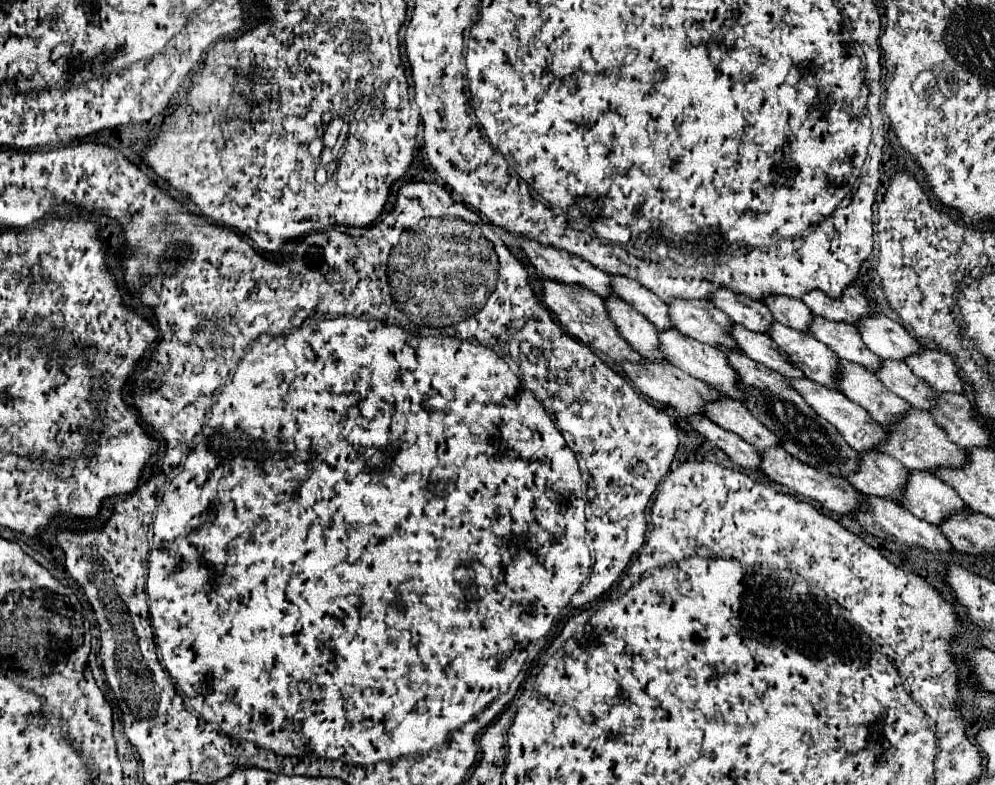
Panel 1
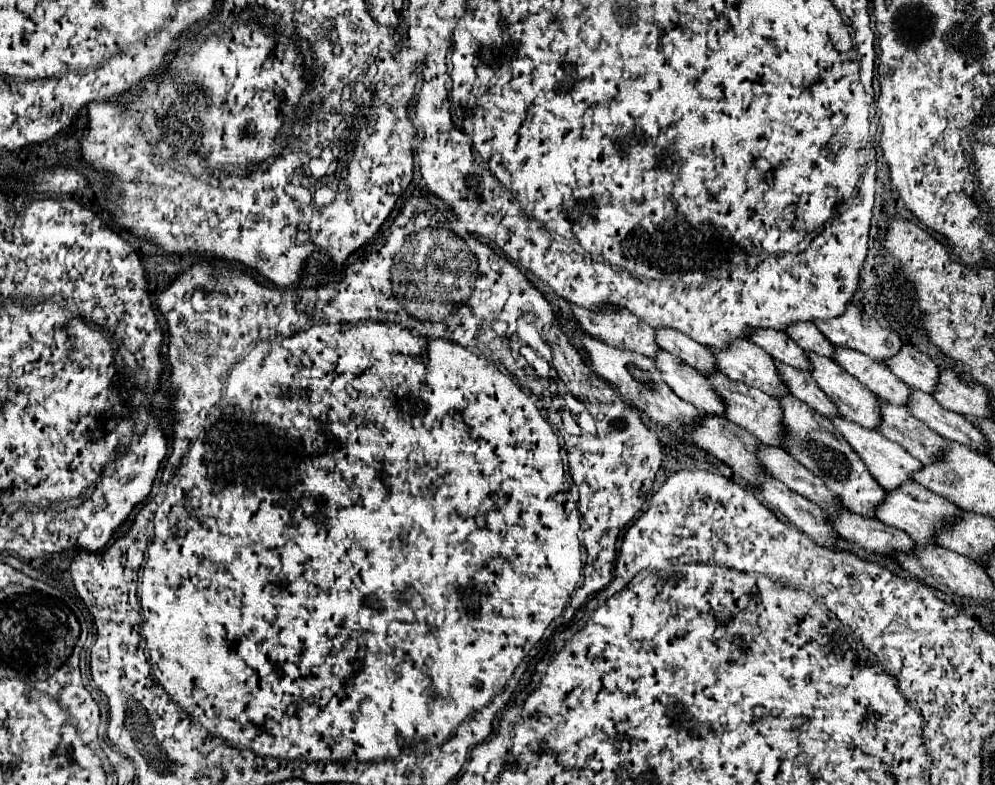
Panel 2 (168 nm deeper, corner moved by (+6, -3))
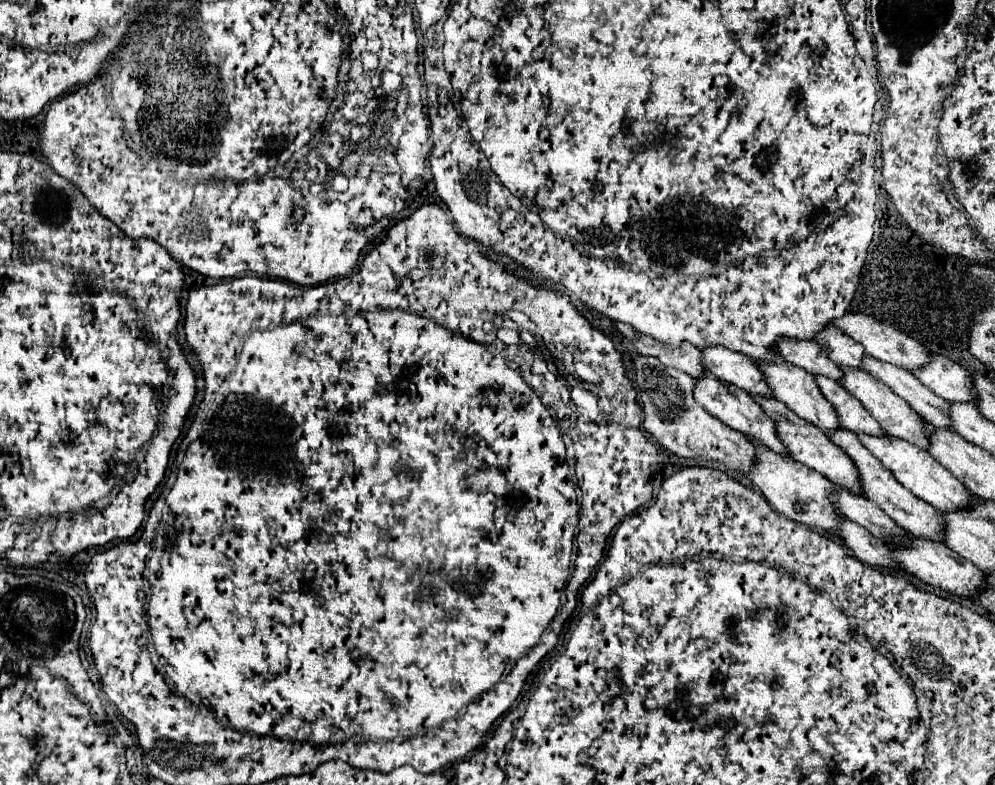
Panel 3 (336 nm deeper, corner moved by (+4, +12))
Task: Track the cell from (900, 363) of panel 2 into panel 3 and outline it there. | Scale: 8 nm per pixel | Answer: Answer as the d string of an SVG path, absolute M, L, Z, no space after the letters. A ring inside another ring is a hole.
M933 354L927 366L915 370L915 376L921 384L947 402L977 402L971 374L945 356Z

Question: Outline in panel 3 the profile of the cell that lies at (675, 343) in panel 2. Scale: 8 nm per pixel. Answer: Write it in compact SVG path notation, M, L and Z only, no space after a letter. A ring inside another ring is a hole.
M711 346L711 348L703 350L703 362L705 362L705 368L715 378L719 378L727 384L733 384L751 396L773 398L773 390L769 388L763 372L759 370L755 360L749 360L747 356L727 350L723 346ZM751 384L761 384L767 390L765 392L751 392L751 388L749 388Z

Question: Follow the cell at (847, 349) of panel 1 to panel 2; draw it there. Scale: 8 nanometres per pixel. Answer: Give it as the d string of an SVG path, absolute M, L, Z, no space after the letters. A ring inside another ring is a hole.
M835 347L835 363L859 379L859 383L869 387L877 397L889 403L907 405L907 385L899 381L883 363L875 363L871 357L861 351L851 351L849 347Z

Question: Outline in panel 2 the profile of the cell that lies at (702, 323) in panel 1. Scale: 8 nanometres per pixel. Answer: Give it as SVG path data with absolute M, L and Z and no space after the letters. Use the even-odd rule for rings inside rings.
M735 339L735 343L731 343L731 351L715 351L715 347L707 349L715 355L719 371L727 377L745 381L747 385L757 387L771 397L787 393L787 387L781 383L777 369L773 365L773 357L767 355L755 343Z

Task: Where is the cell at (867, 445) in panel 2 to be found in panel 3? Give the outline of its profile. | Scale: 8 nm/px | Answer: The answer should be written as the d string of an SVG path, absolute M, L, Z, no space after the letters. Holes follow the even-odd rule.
M859 434L861 444L885 466L893 472L893 476L907 488L911 490L915 496L919 496L921 500L929 502L933 508L941 510L941 512L955 512L961 508L971 508L977 502L977 496L973 492L969 492L969 488L965 488L965 484L961 484L947 468L943 468L937 460L933 460L933 456L929 456L929 452L917 448L915 444L909 444L901 438L893 438L893 436L867 436L867 434Z

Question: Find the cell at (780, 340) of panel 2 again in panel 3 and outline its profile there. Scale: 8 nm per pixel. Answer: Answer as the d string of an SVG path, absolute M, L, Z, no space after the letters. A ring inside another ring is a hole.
M781 340L779 342L779 350L783 352L783 358L793 364L803 368L805 372L811 372L813 376L827 376L831 380L841 380L843 372L837 364L833 364L823 348L811 340L811 342L801 342L801 340Z

